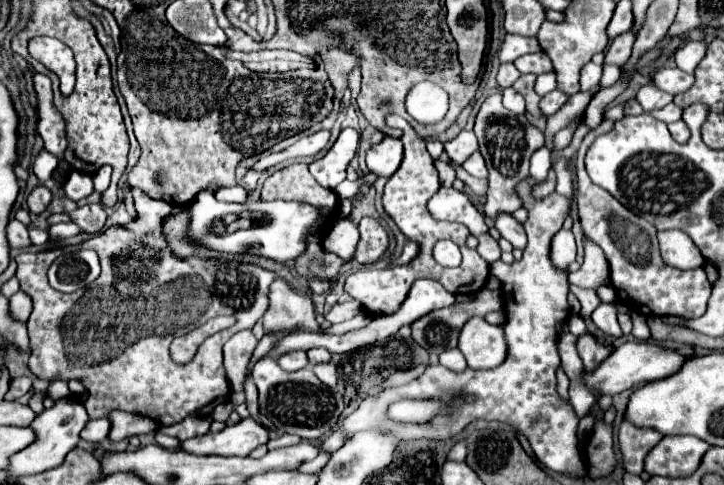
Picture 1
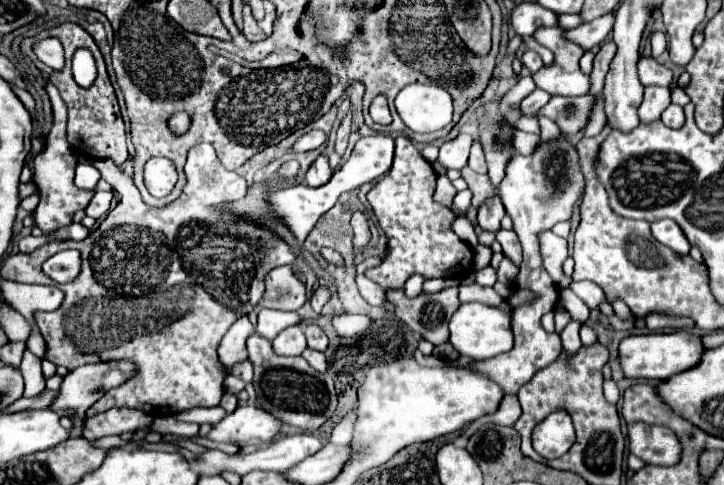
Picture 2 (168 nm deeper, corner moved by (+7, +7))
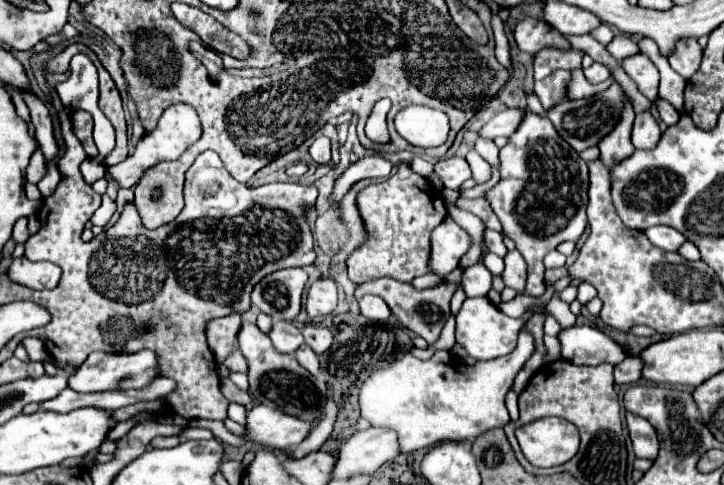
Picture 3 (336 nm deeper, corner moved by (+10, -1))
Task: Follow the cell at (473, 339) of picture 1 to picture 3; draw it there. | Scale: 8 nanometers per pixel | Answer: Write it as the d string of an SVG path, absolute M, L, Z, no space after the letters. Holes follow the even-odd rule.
M466 298L460 312L456 314L456 344L460 344L468 356L476 360L500 358L516 348L516 340L524 322L526 316L510 318L502 314L492 302L488 302L488 298Z

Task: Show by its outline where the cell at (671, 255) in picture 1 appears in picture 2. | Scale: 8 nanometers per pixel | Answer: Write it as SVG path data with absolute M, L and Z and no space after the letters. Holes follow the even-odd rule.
M657 220L657 222L653 222L651 224L651 234L655 236L655 240L669 246L677 254L687 254L689 252L689 242L687 242L683 230L673 220Z

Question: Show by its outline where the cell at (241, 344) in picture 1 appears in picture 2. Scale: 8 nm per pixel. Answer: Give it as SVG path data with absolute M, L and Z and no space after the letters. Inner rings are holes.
M247 316L235 320L231 324L231 328L227 330L227 334L221 338L219 344L219 360L225 366L233 366L235 362L247 358L247 348L245 348L245 340L249 338L249 334L253 332L253 324L249 322Z

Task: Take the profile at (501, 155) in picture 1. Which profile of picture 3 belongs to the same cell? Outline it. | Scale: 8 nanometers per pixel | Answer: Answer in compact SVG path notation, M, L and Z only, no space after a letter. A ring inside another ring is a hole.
M484 230L484 246L490 250L490 252L494 252L494 254L498 254L498 256L504 256L508 250L506 250L506 246L504 246L504 242L502 242L502 234L500 232L494 232L494 230Z

